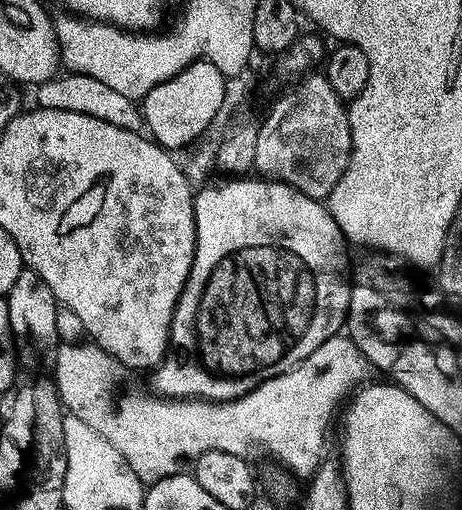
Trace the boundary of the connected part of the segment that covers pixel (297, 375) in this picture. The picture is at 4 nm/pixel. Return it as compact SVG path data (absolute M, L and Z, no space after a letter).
M337 333L322 341L310 357L291 371L262 381L241 399L214 403L207 399L166 399L147 393L124 395L116 400L116 386L123 381L126 368L110 353L91 342L81 341L61 342L55 348L55 355L54 384L63 410L78 417L78 421L86 421L94 433L102 433L146 485L181 474L184 463L191 464L207 451L245 457L251 456L251 451L265 451L293 476L310 477L325 454L324 434L332 410L339 408L340 398L355 392L370 374L358 345L347 334Z

